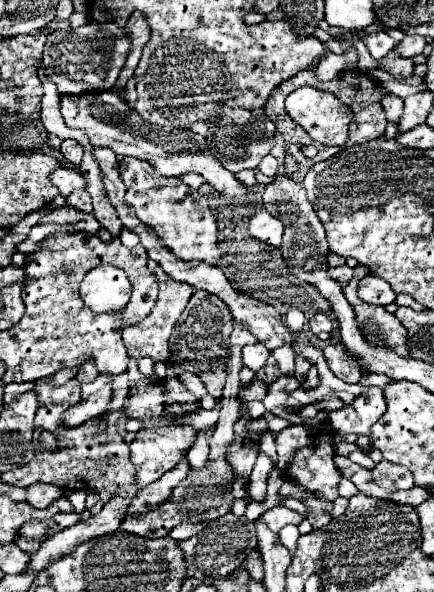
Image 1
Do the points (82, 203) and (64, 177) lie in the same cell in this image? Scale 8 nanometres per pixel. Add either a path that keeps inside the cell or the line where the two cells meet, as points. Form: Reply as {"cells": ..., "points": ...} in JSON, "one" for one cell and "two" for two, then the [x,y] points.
{"cells":"two","points":[[66,197],[68,197],[73,191],[86,187]]}

